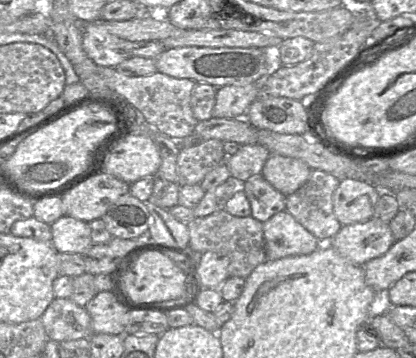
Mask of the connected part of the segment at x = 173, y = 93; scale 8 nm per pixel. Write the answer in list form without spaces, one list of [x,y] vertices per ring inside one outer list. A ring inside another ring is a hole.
[[[100,65],[97,74],[120,100],[134,107],[149,124],[176,141],[190,136],[199,122],[191,108],[191,92],[196,85],[191,79],[174,78],[158,71],[148,76],[127,76],[116,67]]]

